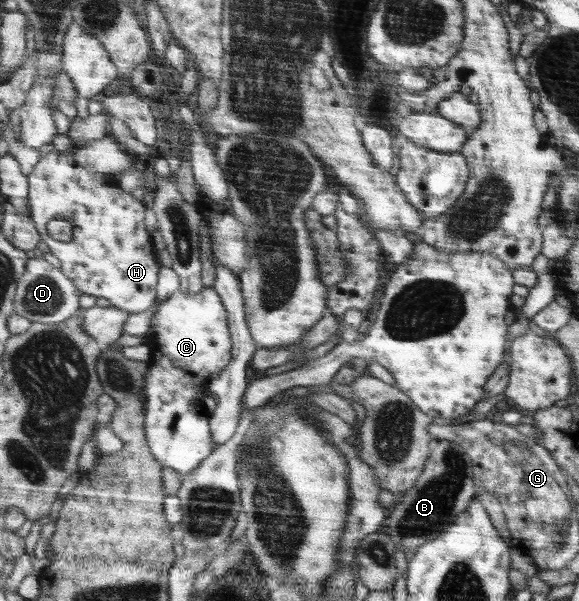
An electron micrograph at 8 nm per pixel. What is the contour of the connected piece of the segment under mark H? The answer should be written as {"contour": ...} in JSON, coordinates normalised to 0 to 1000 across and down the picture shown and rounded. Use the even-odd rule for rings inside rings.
{"contour":[[[97,253],[83,265],[74,265],[50,291],[52,341],[60,373],[71,386],[76,403],[88,419],[107,436],[111,451],[133,479],[154,491],[181,494],[206,514],[223,521],[244,521],[261,514],[275,498],[271,478],[276,471],[278,439],[271,434],[273,416],[264,406],[264,394],[254,384],[250,358],[254,344],[247,334],[231,331],[230,323],[209,311],[185,304],[185,291],[164,290],[154,281],[138,278],[131,255]],[[92,364],[105,364],[126,374],[126,398],[119,403],[98,401],[85,391],[81,374]]]}

